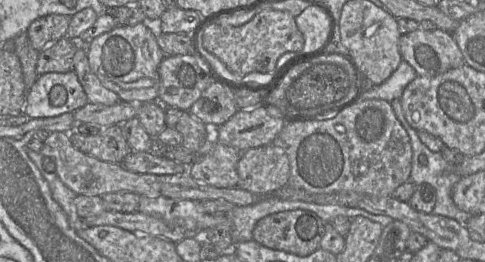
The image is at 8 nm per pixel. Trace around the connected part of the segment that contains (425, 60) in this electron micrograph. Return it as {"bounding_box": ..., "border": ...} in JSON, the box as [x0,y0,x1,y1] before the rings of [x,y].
{"bounding_box":[399,28,465,77],"border":[[[419,28],[401,35],[399,51],[402,59],[423,77],[434,77],[465,63],[451,33],[439,28],[433,31]]]}

